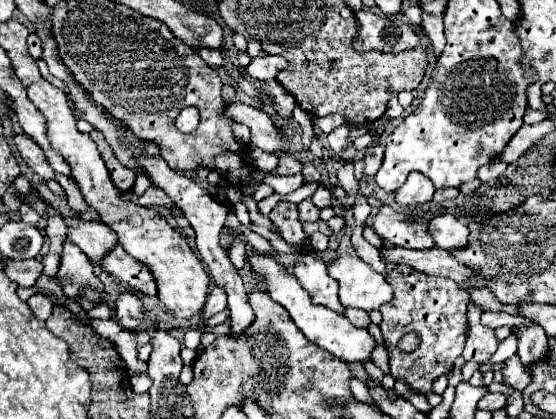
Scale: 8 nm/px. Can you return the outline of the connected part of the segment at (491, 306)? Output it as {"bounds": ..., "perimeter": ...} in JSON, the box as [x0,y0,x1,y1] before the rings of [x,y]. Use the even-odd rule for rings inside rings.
{"bounds":[461,286,517,314],"perimeter":[[[461,286],[463,290],[467,290],[469,292],[469,296],[471,296],[471,300],[477,304],[477,306],[481,306],[483,310],[487,310],[487,312],[509,312],[509,314],[517,314],[517,306],[509,306],[509,304],[501,304],[495,296],[493,296],[493,292],[489,290],[489,288],[485,288],[485,286],[477,286],[477,288],[465,288],[465,286]]]}

